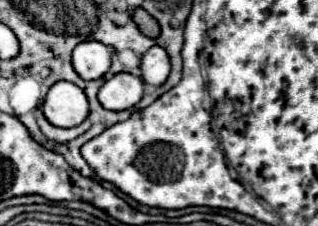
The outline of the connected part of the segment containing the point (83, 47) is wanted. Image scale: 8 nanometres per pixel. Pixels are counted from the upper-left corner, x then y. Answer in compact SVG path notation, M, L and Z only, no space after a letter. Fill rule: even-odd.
M91 40L81 42L73 50L73 68L83 80L97 80L101 78L111 66L111 48Z

